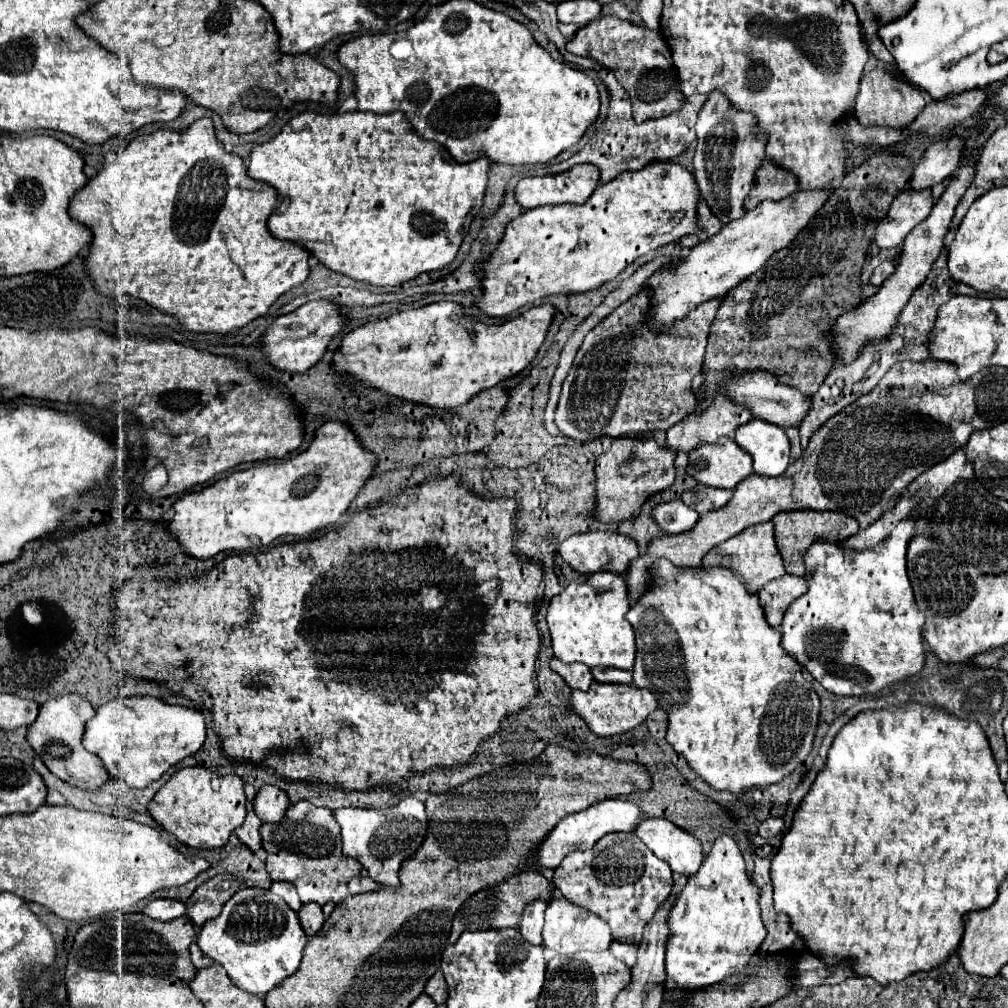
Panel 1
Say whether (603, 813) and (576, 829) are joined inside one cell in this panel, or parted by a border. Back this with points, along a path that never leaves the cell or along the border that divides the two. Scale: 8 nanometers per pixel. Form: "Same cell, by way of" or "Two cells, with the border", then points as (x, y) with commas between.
Same cell, by way of (589, 823)

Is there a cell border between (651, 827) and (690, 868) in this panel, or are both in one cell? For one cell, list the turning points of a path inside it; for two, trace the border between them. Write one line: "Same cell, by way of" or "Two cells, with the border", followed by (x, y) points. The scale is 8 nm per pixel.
Same cell, by way of (662, 832), (687, 860)

